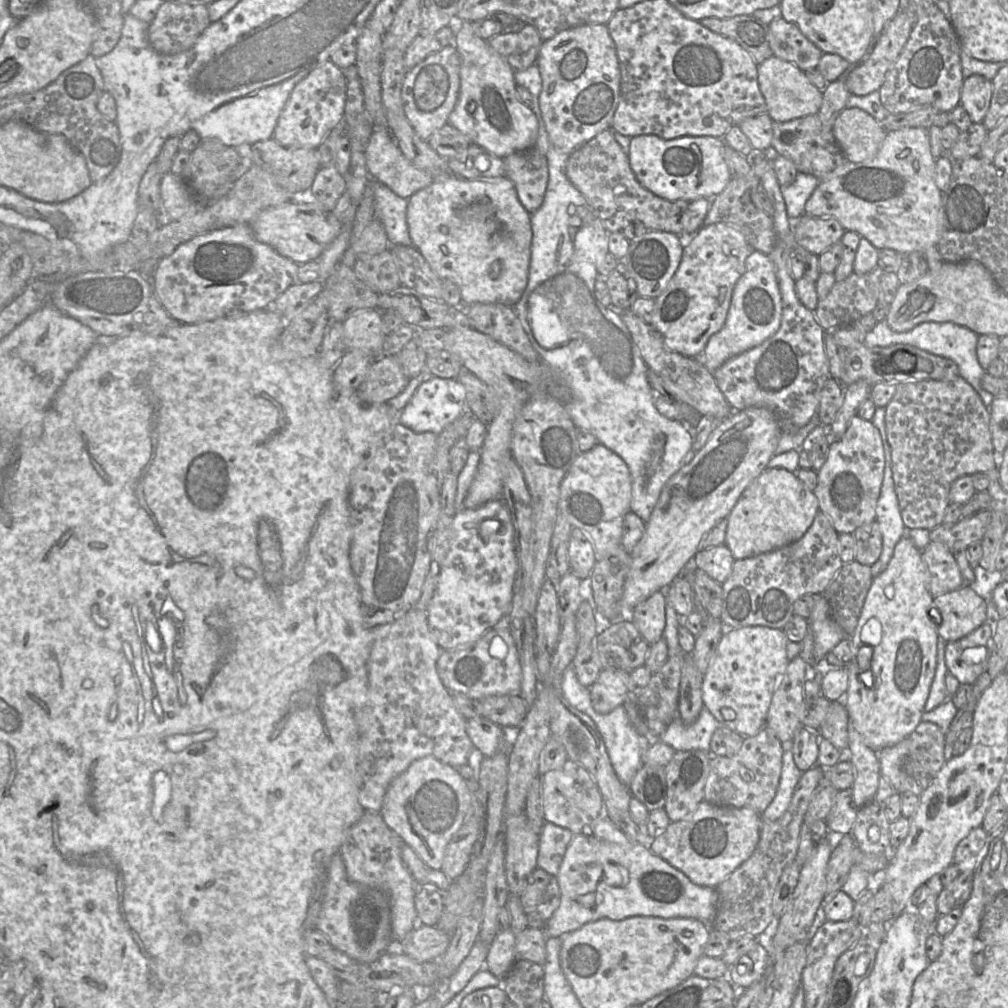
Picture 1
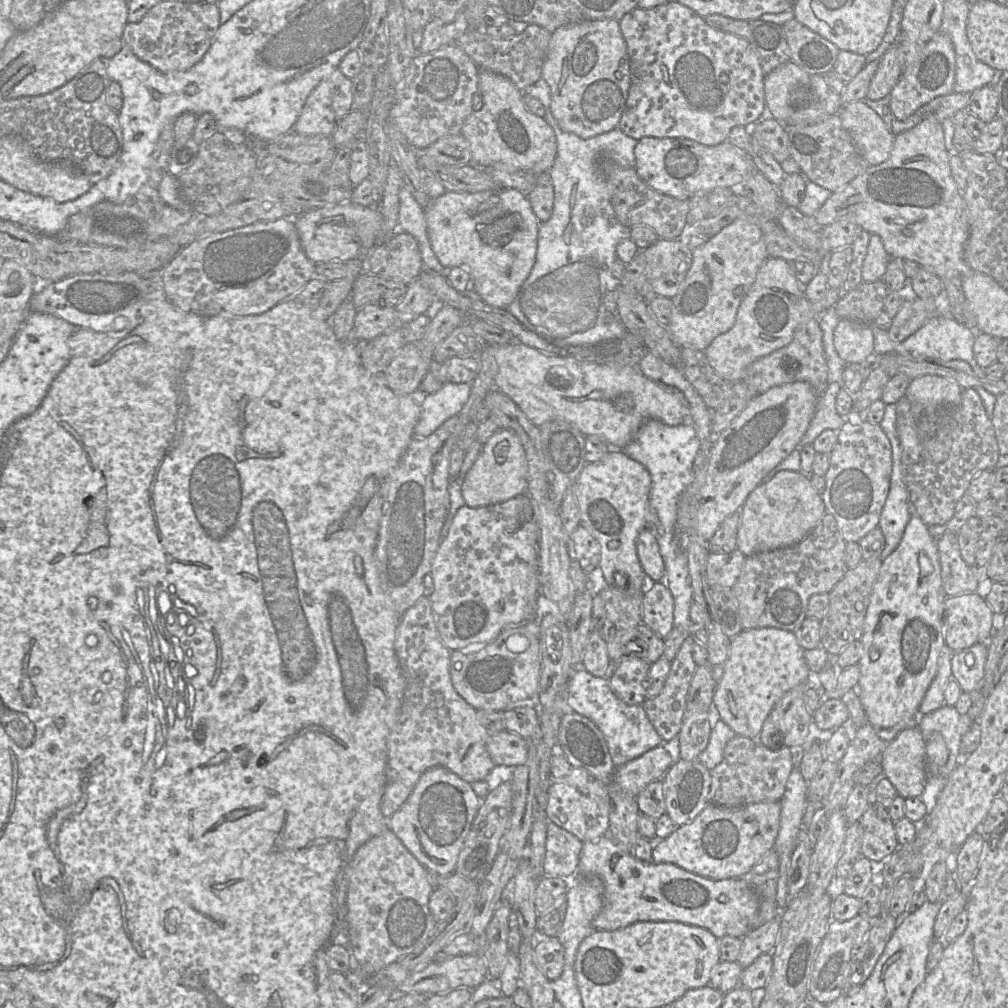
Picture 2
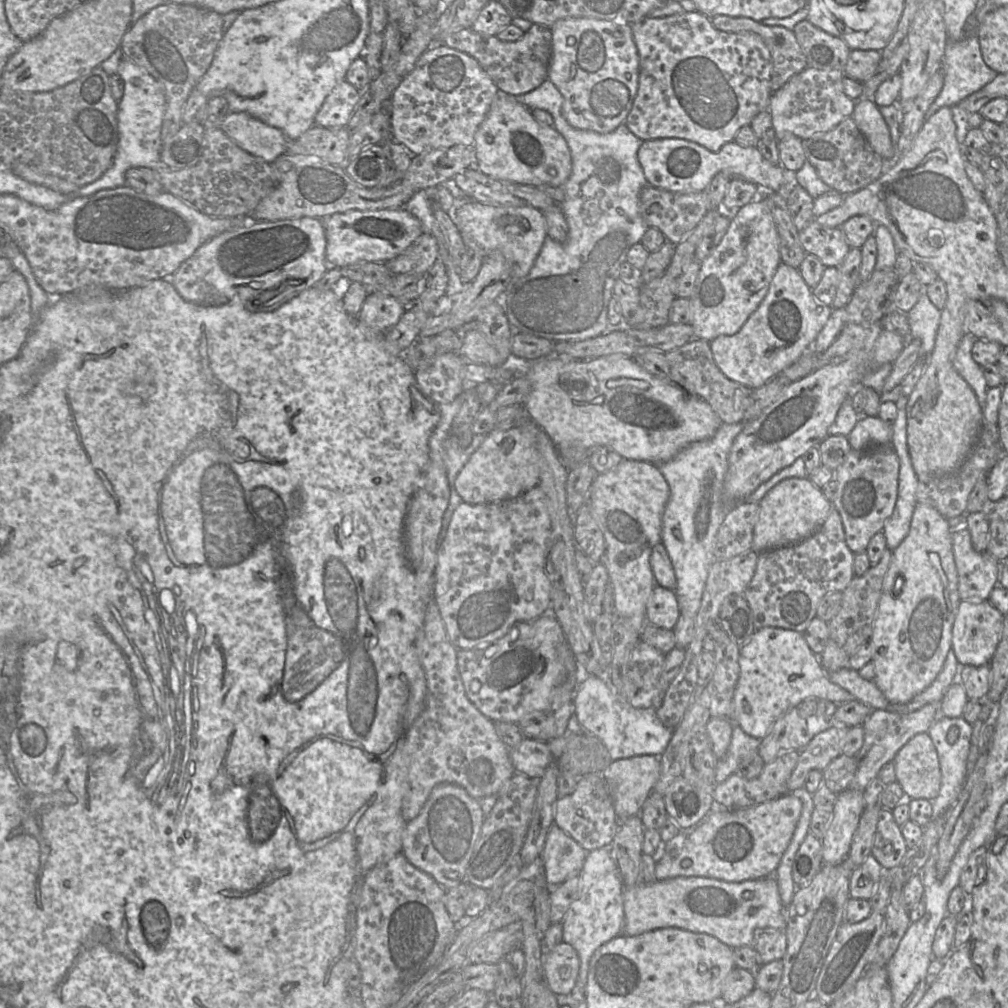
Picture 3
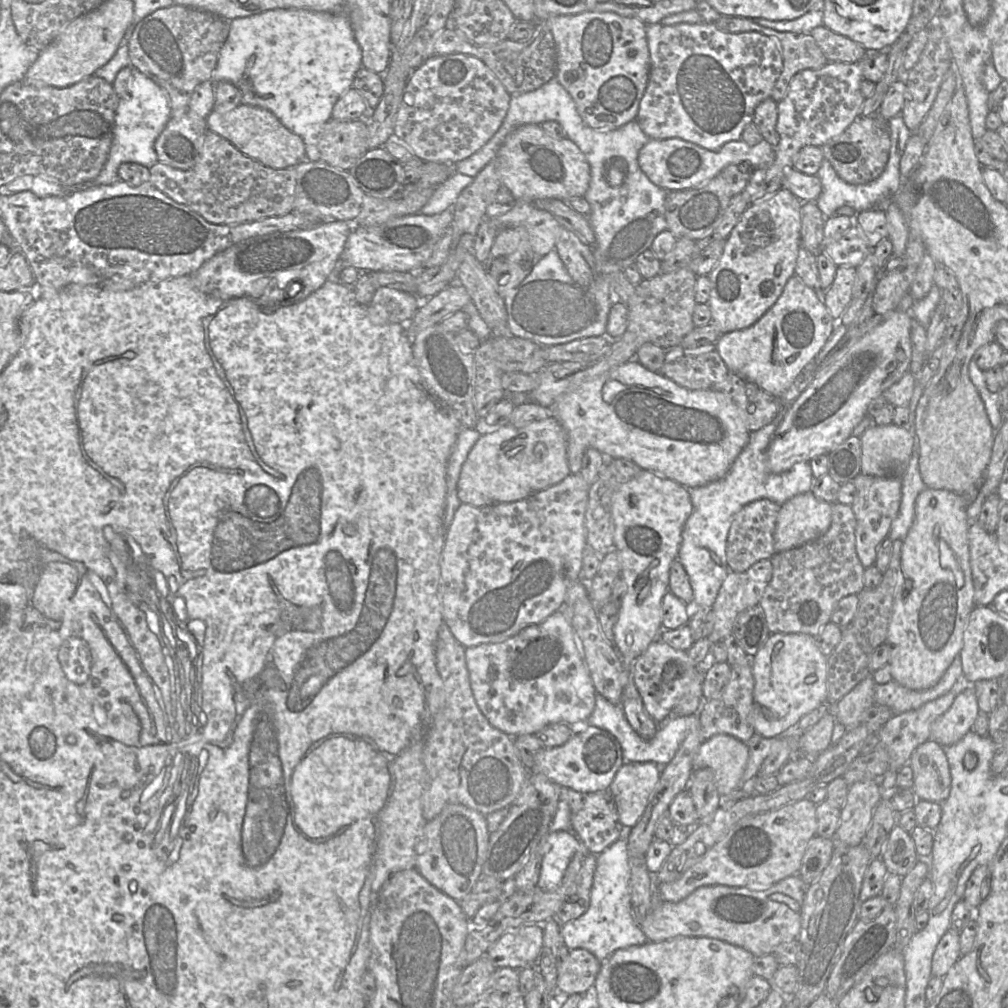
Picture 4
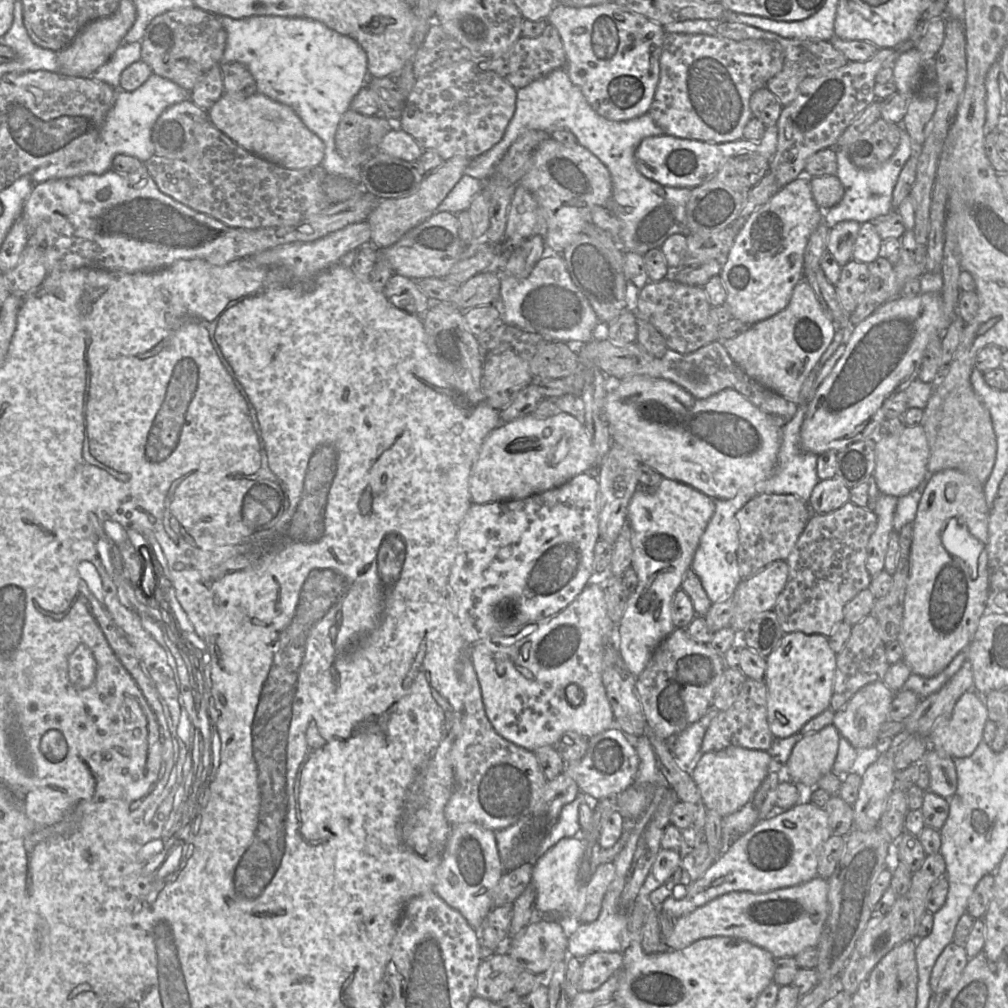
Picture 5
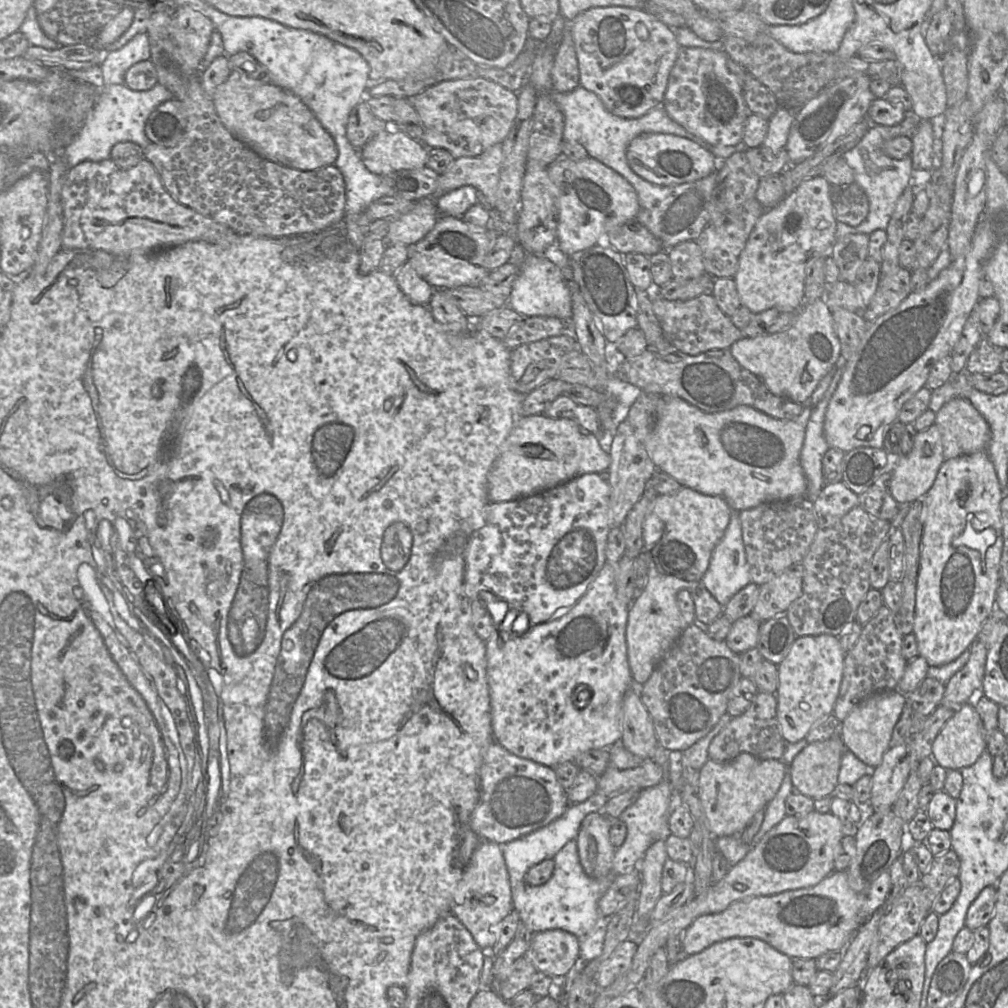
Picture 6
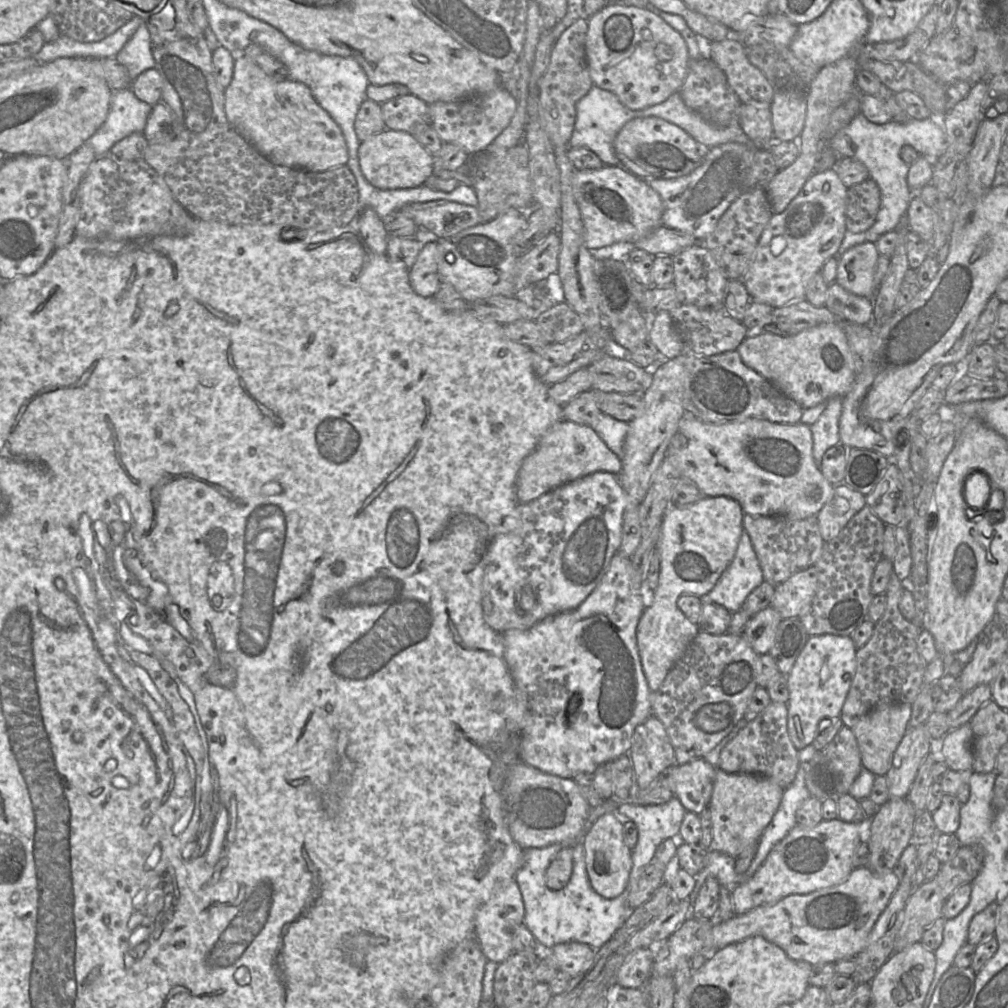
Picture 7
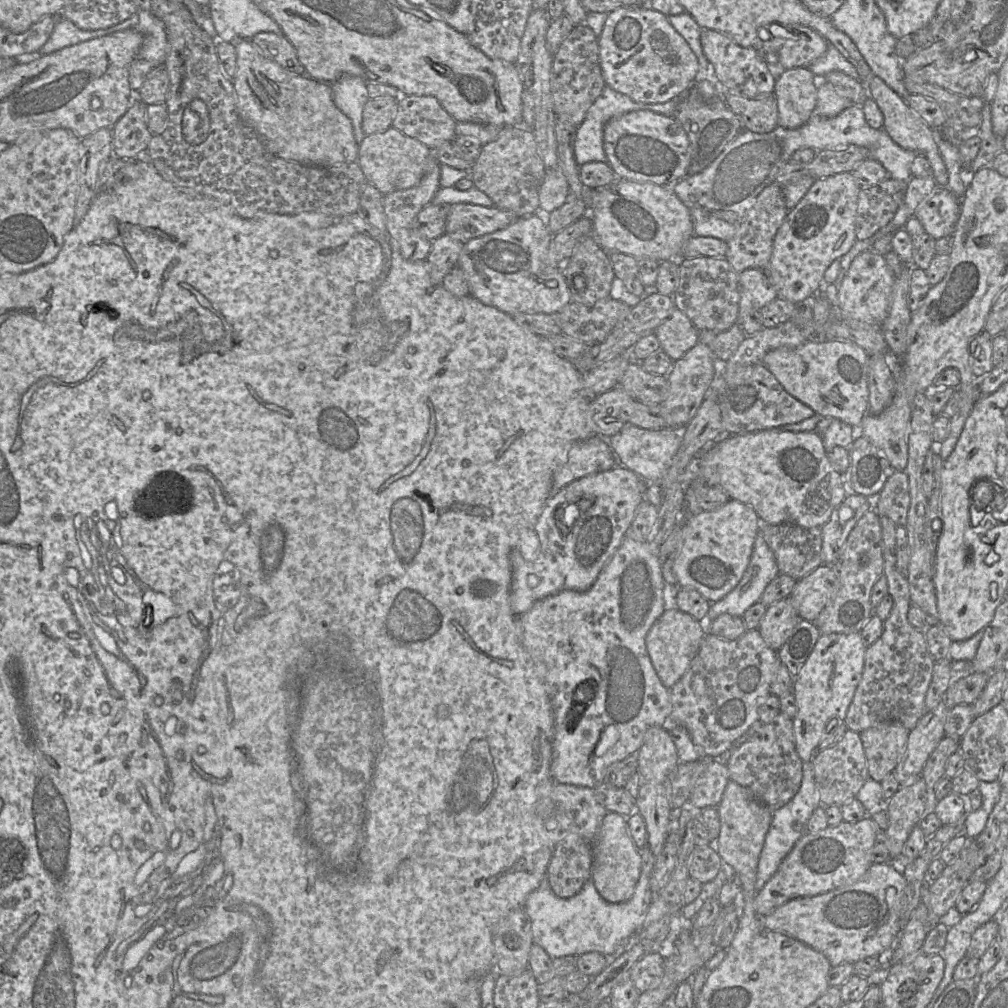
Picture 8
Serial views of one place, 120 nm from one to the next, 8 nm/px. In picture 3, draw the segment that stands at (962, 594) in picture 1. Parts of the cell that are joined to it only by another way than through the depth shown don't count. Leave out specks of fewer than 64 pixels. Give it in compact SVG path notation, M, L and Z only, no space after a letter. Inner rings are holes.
M988 600L960 602L952 627L952 650L960 666L990 664L1001 638L1003 620L1004 615Z

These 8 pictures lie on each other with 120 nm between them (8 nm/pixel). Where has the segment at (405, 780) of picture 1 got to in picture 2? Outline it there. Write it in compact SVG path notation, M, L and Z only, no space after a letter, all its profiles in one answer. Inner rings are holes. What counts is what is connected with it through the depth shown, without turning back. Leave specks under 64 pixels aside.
M436 766L426 770L420 777L405 803L388 818L388 828L394 832L408 851L421 863L432 876L445 876L455 871L459 853L470 831L481 800L473 791L470 783L450 770Z

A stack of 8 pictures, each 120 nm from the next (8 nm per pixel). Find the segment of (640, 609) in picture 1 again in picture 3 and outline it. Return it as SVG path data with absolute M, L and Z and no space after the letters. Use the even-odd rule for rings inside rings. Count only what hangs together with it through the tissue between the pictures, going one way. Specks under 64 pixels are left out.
M656 584L646 605L646 623L673 629L681 612L674 590Z

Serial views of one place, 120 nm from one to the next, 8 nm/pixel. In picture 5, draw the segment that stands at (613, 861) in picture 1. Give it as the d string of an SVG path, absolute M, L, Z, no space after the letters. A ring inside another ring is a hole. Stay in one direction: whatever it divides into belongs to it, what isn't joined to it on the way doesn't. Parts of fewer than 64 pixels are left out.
M815 877L796 886L780 888L765 893L733 891L715 898L693 912L674 920L674 930L664 943L675 950L682 950L693 942L713 936L728 936L746 940L769 951L775 958L795 957L806 948L816 947L829 913L827 901L828 883Z

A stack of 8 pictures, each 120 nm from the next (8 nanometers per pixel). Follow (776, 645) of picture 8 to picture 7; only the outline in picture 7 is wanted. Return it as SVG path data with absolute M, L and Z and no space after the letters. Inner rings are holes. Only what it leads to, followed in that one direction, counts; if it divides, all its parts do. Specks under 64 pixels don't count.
M771 606L750 616L741 634L758 654L768 654L774 644L781 615Z

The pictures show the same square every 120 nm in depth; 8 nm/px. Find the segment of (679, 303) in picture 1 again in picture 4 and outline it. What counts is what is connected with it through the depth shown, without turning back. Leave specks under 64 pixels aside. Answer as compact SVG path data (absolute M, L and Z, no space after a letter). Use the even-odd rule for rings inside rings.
M780 188L774 194L764 196L753 204L750 204L743 212L740 220L732 229L730 235L726 239L723 253L715 266L715 268L707 275L711 283L710 296L705 303L709 306L711 311L711 322L709 325L714 326L722 334L732 332L735 330L741 330L753 325L758 321L777 301L781 295L784 286L788 279L795 275L795 265L798 256L798 250L801 245L801 205L802 201L798 199L793 193L786 188Z

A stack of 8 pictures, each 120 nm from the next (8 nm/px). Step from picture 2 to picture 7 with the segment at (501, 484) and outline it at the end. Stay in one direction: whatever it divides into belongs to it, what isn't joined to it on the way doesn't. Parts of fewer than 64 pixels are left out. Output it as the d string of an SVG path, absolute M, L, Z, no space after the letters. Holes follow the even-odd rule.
M562 419L541 437L536 449L522 462L516 481L516 497L520 503L527 503L567 482L594 472L618 475L621 469L620 458L590 426Z

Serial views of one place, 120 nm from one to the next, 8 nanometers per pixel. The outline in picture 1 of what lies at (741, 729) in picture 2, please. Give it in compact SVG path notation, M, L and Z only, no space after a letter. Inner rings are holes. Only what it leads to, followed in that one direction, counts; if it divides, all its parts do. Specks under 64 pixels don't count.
M722 623L722 633L716 655L703 675L704 707L722 726L743 737L755 736L766 725L773 694L786 672L789 639L782 629L767 626L735 628Z

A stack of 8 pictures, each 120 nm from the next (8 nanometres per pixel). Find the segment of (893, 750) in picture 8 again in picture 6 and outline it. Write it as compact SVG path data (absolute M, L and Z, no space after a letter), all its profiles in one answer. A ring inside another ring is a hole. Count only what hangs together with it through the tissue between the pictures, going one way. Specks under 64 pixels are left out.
M895 690L879 691L863 699L840 723L838 733L845 748L853 752L864 764L873 768L878 767L884 753L890 748L894 726L898 722L905 704L905 696Z

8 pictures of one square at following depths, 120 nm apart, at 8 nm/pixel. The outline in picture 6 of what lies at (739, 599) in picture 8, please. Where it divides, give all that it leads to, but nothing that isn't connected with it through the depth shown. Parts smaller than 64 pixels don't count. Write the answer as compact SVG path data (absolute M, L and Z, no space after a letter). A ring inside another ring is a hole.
M733 510L725 533L711 554L702 582L723 608L739 590L752 582L739 511Z

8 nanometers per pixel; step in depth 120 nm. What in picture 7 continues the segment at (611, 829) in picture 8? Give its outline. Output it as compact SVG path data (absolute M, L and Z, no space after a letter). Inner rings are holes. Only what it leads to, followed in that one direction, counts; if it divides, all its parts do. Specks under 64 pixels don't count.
M614 813L601 815L586 829L581 844L584 849L586 871L593 890L603 898L614 899L628 887L632 869L631 849L623 840L623 824Z

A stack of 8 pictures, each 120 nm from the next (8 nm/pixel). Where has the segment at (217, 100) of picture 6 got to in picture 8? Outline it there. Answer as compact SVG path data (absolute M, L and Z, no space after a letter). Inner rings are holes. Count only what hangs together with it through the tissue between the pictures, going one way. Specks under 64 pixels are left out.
M251 39L235 42L237 70L232 79L236 106L241 119L259 136L267 150L275 156L305 165L330 167L356 162L357 143L351 120L335 105L331 84L317 81L307 75L286 71L276 62L264 57Z

